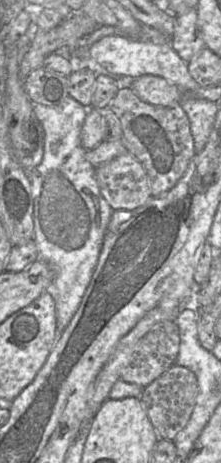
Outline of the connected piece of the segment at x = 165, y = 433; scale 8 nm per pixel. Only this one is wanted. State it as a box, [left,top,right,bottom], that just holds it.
[140,365,198,440]

